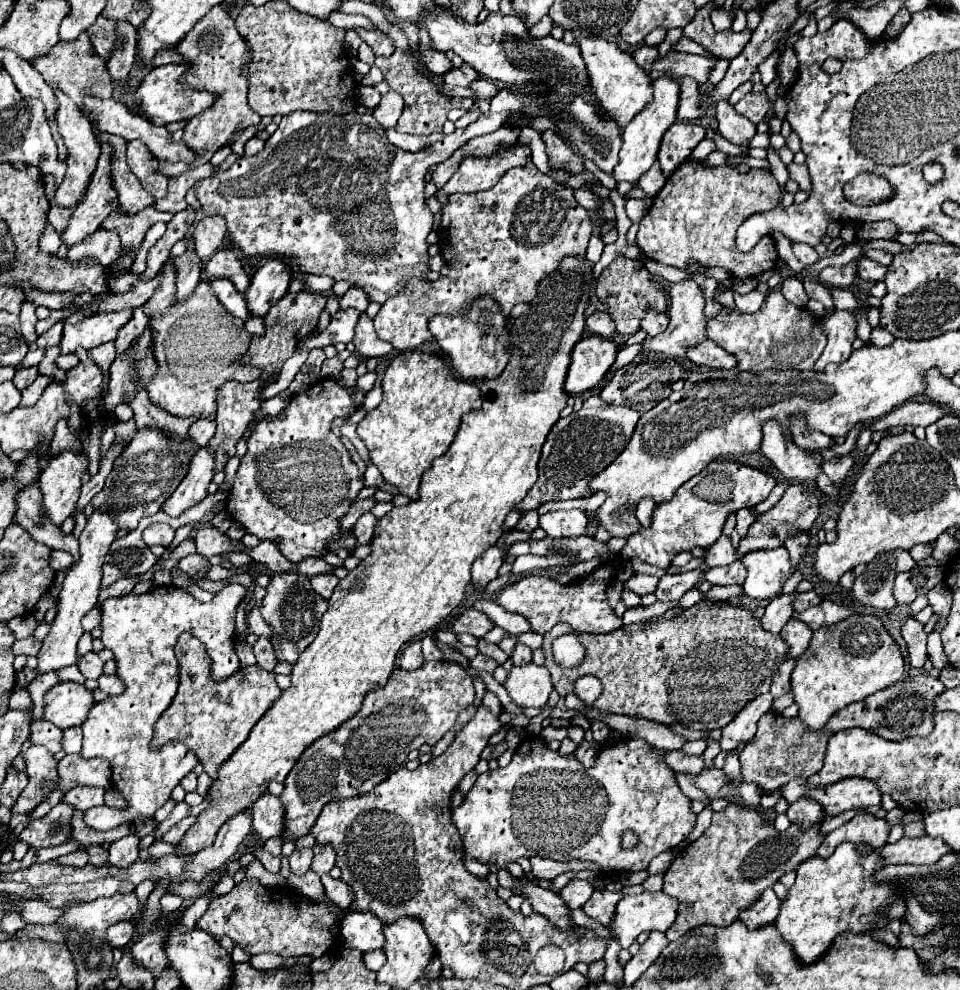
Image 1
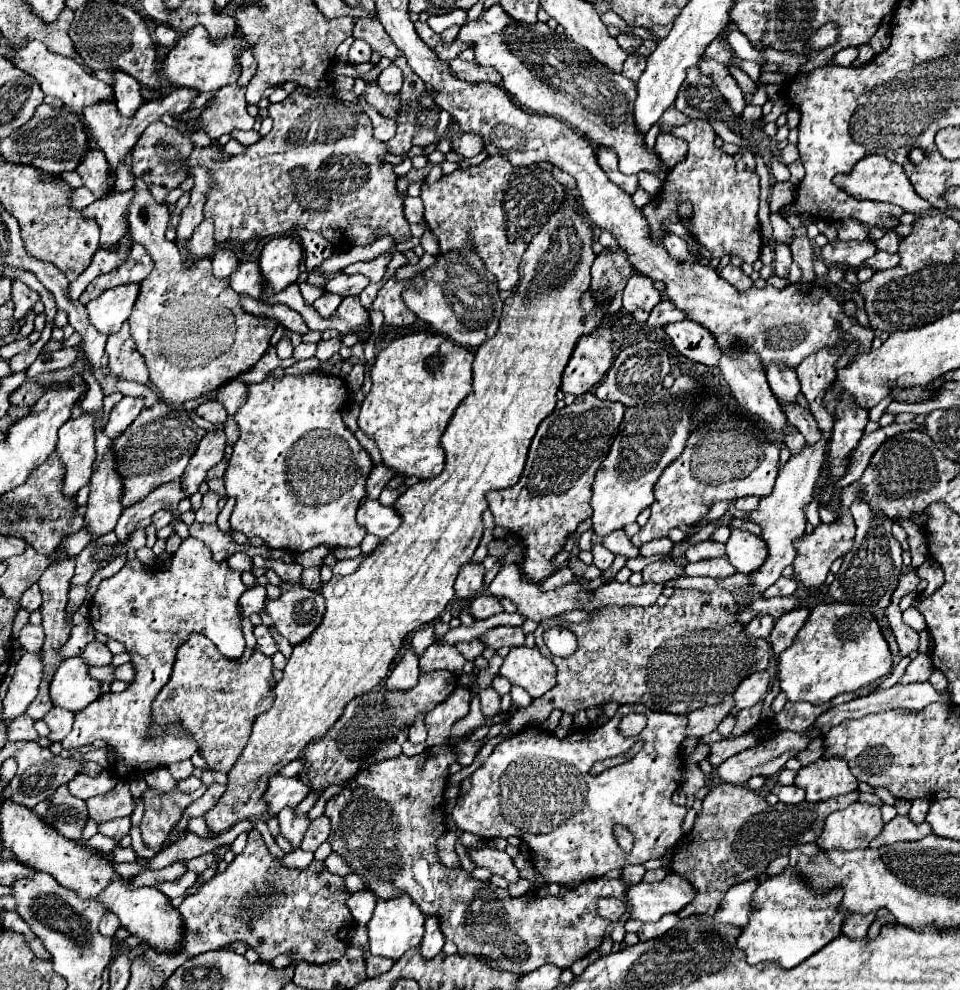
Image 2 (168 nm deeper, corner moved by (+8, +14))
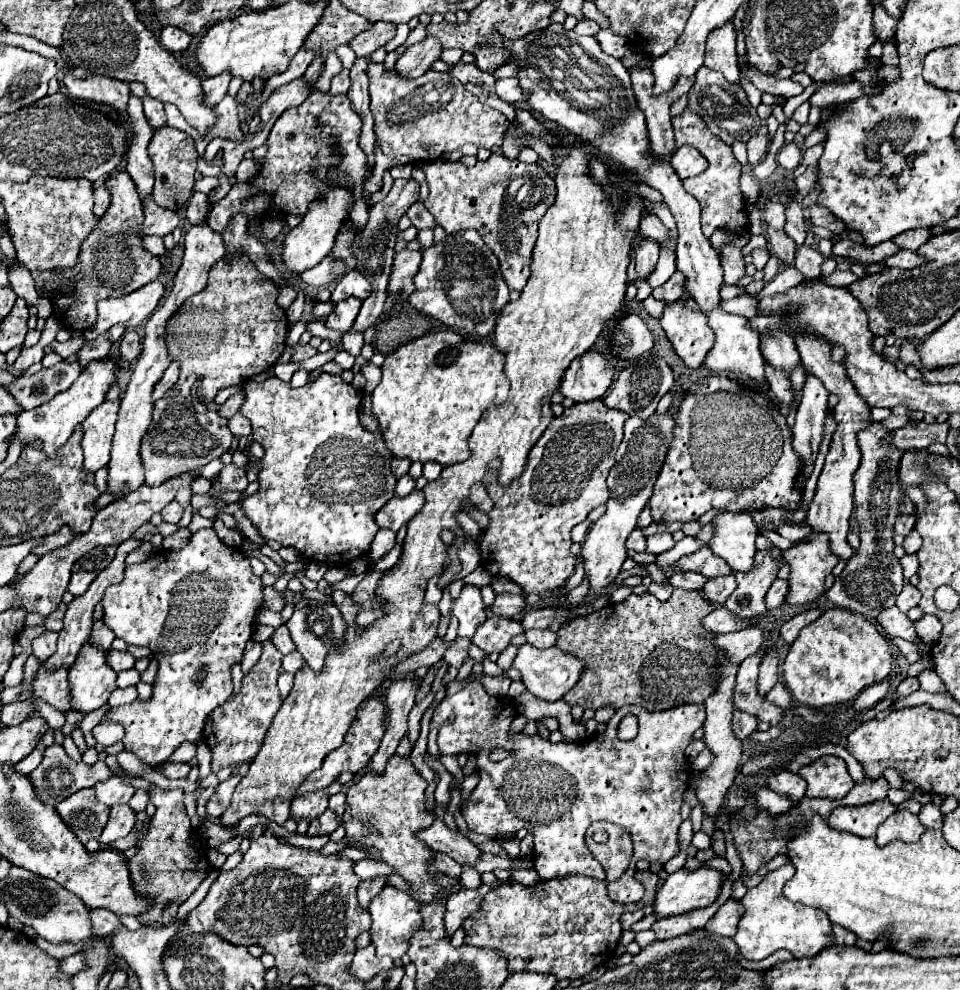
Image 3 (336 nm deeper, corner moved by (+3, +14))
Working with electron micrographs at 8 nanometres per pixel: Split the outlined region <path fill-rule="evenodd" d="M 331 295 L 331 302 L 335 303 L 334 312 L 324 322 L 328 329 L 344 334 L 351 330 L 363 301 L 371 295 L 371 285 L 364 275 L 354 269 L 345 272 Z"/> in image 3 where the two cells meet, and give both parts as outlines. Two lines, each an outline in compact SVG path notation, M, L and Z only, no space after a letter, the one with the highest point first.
M357 269L345 272L345 275L340 278L334 291L331 293L331 302L337 304L348 297L357 297L357 299L366 300L371 295L371 285L366 277L362 275Z
M348 297L348 299L338 302L335 304L334 312L324 320L326 327L342 334L349 332L360 312L362 303L362 300L357 297Z

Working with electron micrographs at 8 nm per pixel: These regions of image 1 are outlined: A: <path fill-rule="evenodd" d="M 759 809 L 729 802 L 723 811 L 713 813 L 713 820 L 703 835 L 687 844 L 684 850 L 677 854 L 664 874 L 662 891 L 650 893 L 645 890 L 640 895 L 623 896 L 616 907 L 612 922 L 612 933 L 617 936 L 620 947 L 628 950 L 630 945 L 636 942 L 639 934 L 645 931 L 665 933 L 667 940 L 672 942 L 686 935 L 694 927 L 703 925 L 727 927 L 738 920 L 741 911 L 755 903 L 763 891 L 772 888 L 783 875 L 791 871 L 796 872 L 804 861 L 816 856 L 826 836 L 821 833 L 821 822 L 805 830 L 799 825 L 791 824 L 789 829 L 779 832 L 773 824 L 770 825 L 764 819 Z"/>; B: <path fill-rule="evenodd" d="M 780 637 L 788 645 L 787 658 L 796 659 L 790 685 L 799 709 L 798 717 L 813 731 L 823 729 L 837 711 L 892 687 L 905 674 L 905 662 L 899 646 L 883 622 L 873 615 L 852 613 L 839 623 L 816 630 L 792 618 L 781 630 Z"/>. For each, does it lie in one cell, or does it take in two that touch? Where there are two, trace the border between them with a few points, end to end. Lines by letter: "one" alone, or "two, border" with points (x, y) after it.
A: two, border (661, 892), (674, 896), (679, 901), (677, 918), (665, 932)
B: two, border (813, 630), (805, 650), (795, 658)

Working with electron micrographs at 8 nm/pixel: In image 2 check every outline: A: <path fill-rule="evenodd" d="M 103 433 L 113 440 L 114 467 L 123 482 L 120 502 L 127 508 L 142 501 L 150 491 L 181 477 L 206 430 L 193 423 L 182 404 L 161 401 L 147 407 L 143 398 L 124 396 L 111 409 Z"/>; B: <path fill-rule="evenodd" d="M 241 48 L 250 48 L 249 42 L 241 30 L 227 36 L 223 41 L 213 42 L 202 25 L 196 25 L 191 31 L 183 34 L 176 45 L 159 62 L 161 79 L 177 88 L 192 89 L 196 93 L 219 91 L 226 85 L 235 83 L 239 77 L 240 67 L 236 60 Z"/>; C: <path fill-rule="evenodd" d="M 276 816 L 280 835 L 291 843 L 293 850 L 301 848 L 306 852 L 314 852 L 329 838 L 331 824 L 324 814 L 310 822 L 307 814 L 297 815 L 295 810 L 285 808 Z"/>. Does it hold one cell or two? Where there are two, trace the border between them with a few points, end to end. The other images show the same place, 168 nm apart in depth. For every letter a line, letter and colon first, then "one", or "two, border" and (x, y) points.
A: two, border (143, 405), (133, 420), (113, 440)
B: one
C: two, border (310, 822), (300, 842), (301, 847)

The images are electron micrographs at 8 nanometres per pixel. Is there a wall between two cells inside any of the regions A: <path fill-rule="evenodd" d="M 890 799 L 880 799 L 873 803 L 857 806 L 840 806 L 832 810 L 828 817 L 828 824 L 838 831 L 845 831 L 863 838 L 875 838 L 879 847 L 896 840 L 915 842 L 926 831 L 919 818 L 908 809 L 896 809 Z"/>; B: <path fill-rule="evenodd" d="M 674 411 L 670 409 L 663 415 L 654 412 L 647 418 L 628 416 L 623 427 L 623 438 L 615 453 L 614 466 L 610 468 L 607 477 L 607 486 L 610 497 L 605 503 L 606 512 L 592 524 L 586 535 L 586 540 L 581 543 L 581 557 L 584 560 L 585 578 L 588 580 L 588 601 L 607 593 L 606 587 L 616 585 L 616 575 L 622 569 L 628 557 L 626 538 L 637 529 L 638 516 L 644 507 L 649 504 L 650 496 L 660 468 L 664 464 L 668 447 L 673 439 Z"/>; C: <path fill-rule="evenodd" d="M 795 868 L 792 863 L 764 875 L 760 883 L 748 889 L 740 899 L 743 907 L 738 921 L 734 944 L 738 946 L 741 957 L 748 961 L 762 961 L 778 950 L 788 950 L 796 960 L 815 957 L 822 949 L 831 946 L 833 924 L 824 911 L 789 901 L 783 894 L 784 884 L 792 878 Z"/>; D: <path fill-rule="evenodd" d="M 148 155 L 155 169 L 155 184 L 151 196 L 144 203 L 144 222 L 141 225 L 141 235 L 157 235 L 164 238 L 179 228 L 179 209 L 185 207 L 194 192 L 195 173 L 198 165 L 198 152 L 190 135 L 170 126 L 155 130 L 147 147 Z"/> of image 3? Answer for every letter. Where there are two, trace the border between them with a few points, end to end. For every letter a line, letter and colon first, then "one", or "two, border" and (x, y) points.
A: two, border (896, 811), (890, 814), (877, 827), (875, 837)
B: one
C: one
D: two, border (151, 196), (159, 206), (171, 208), (176, 212)

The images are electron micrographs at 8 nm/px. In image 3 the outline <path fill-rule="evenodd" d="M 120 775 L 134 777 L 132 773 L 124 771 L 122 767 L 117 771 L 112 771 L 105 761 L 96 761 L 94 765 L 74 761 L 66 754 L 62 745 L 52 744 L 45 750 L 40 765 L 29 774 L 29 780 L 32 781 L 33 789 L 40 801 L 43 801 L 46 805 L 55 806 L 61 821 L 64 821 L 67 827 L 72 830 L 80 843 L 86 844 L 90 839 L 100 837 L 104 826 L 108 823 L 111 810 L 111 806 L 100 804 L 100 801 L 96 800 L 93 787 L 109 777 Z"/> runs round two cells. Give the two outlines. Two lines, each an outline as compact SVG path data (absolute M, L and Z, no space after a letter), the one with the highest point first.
M52 744L44 752L44 758L36 769L29 774L29 780L32 781L33 789L35 790L40 801L50 806L56 806L63 799L70 797L73 793L81 791L81 789L93 788L98 783L104 782L112 776L128 775L134 777L132 773L124 771L122 767L117 771L112 771L105 761L96 761L94 765L86 765L82 761L74 761L66 754L64 747L58 744Z
M93 788L73 793L57 803L55 808L61 821L64 821L82 844L100 837L104 826L108 823L111 810L111 806L100 804L100 801L96 800Z

